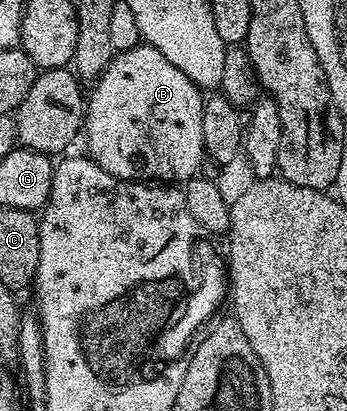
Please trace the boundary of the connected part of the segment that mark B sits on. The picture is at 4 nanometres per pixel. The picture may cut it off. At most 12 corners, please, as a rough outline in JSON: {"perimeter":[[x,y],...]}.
{"perimeter":[[144,43],[92,82],[88,156],[121,181],[185,183],[205,97]]}

